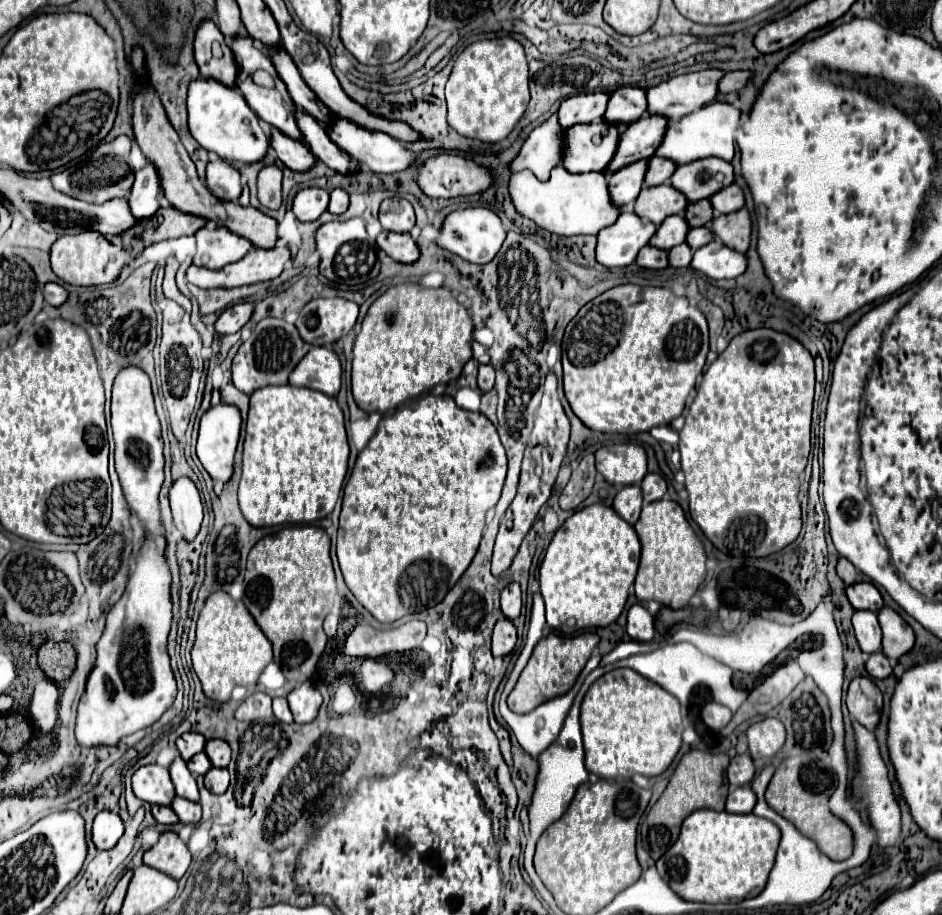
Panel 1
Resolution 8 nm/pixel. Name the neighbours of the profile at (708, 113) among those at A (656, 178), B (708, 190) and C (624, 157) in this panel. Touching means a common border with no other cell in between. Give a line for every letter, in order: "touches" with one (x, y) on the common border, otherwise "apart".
A: touches (667, 158)
B: touches (704, 157)
C: touches (662, 137)

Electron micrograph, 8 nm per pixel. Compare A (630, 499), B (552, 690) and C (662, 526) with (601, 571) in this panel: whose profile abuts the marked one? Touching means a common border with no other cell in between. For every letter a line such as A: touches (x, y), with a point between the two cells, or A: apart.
A: touches (621, 517)
B: touches (573, 633)
C: touches (639, 555)

